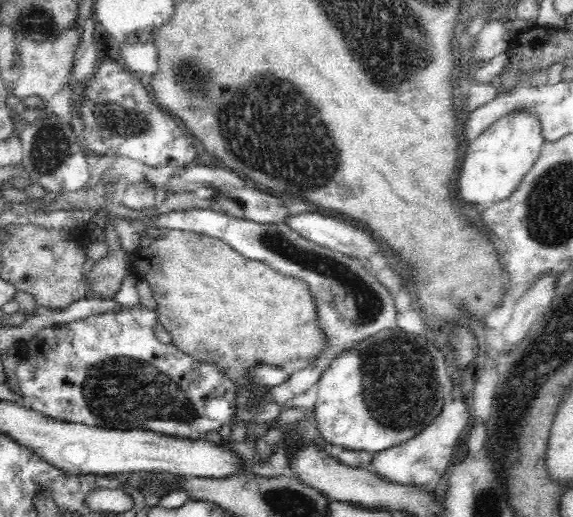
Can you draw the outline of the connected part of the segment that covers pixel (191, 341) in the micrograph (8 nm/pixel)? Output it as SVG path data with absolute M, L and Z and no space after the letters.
M168 230L166 237L158 236L152 239L148 247L139 245L130 253L130 262L130 271L136 279L144 279L150 286L157 303L157 307L154 310L158 313L162 327L165 327L172 336L171 343L176 345L184 353L192 355L198 360L206 360L214 362L215 365L222 366L223 373L226 374L228 379L234 382L241 379L247 373L249 367L252 367L254 364L281 366L283 363L288 363L288 361L300 359L308 359L310 363L314 363L328 349L328 336L326 336L326 332L320 326L320 321L317 320L315 303L308 284L301 281L301 279L281 274L272 269L267 263L252 261L251 259L242 257L235 249L232 249L227 243L219 239L208 238L204 235L195 235L191 231Z

